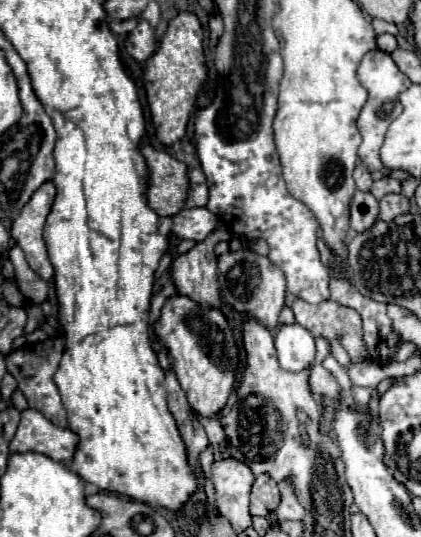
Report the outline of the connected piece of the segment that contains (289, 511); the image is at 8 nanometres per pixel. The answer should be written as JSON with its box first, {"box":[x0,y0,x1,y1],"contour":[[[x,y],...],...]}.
{"box":[276,480,306,520],"contour":[[[280,480],[278,482],[278,490],[280,490],[280,506],[276,508],[276,518],[278,520],[302,520],[306,510],[302,508],[298,496],[296,496],[296,490],[292,486],[290,480]]]}

